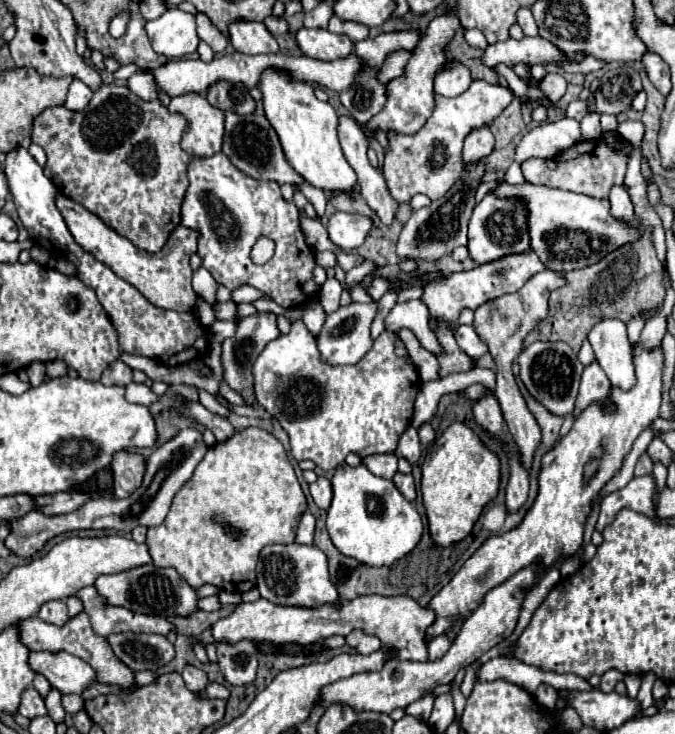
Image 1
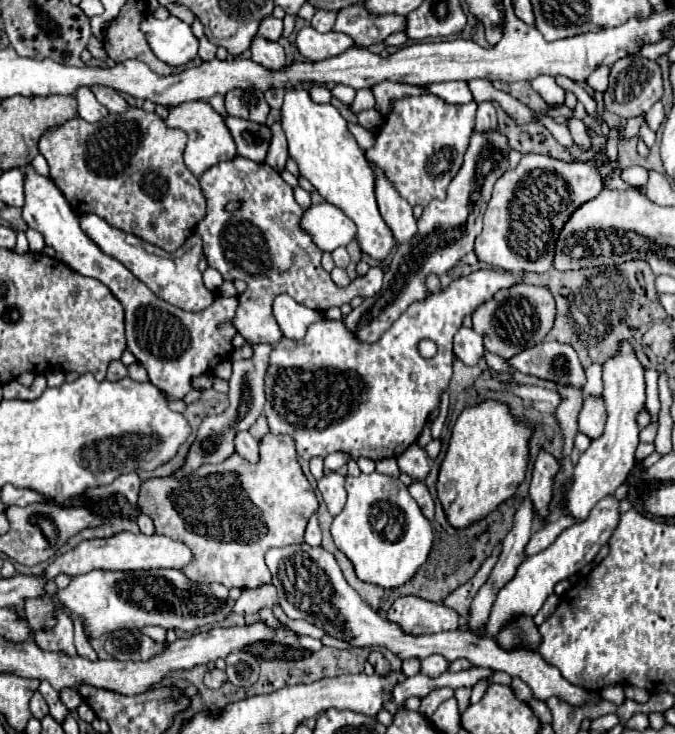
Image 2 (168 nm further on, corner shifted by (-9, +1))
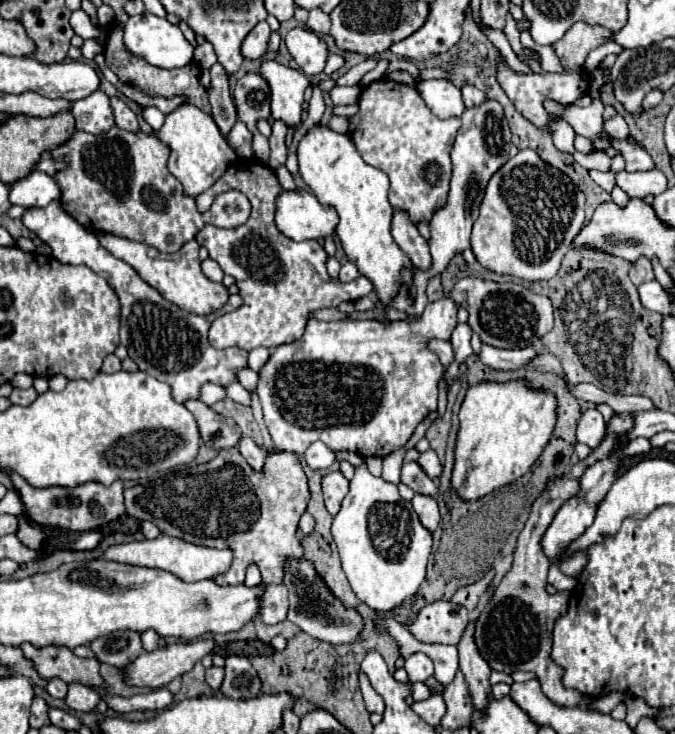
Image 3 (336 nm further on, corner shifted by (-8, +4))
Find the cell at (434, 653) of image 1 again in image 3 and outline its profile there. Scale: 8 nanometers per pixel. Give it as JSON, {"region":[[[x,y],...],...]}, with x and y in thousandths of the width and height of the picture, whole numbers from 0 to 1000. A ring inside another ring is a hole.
{"region":[[[613,890],[601,898],[599,911],[604,914],[607,928],[631,928],[643,920],[643,903],[634,892],[628,890]]]}

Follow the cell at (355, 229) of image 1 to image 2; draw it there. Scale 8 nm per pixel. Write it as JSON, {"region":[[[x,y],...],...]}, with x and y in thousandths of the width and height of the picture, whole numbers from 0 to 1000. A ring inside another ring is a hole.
{"region":[[[487,275],[461,278],[449,294],[443,311],[461,322],[461,327],[484,343],[502,335],[514,335],[526,324],[526,305],[499,281]]]}

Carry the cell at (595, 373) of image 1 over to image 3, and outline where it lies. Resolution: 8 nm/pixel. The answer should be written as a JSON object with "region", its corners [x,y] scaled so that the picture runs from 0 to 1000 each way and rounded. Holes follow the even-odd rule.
{"region":[[[871,557],[862,563],[856,574],[856,587],[853,598],[859,604],[868,604],[871,609],[883,612],[895,595],[895,568],[886,557]]]}

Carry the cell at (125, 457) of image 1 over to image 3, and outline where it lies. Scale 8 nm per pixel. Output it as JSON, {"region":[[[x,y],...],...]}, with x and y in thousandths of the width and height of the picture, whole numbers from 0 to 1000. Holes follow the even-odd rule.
{"region":[[[18,650],[21,663],[27,666],[39,699],[44,710],[56,715],[83,715],[107,723],[133,723],[133,721],[148,721],[151,715],[169,710],[184,699],[184,655],[169,655],[163,663],[154,663],[142,655],[116,661],[113,666],[47,666],[39,655],[30,655],[30,650]]]}

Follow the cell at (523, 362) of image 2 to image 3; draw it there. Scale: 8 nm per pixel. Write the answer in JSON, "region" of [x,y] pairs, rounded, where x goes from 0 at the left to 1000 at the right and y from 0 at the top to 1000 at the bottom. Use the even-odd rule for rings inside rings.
{"region":[[[714,470],[714,478],[708,486],[714,489],[714,495],[720,495],[729,503],[759,505],[759,503],[770,503],[770,500],[782,497],[794,484],[797,484],[797,478],[791,473],[756,478],[756,475],[738,475],[729,470]]]}

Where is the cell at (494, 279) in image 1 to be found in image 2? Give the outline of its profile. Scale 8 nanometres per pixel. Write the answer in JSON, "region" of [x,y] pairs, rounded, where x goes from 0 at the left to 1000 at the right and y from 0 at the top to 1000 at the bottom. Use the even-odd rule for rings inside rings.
{"region":[[[698,371],[695,376],[671,381],[671,387],[653,401],[636,401],[633,409],[609,414],[553,469],[529,463],[529,458],[511,447],[508,436],[467,439],[446,463],[419,460],[404,471],[393,510],[393,567],[401,591],[428,591],[449,627],[461,627],[464,621],[481,624],[490,616],[514,616],[523,624],[541,621],[550,627],[588,624],[621,597],[633,567],[650,553],[653,537],[665,526],[671,510],[671,458],[683,447],[686,431],[701,428],[701,422],[724,409],[736,395],[754,392],[766,384],[772,384],[769,373],[757,371]],[[627,460],[647,469],[647,482],[641,488],[627,488],[621,482],[618,471]]]}

